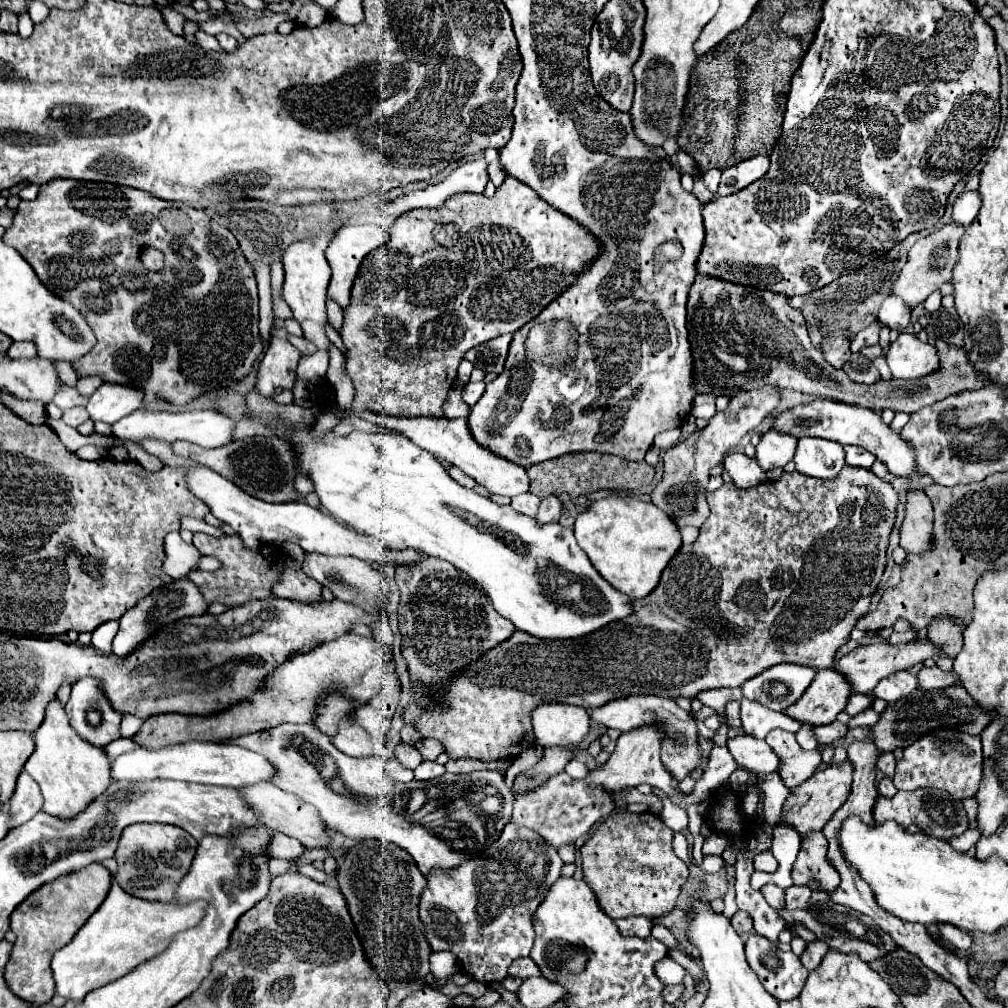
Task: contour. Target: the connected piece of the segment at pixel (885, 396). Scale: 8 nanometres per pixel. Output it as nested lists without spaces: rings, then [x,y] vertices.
[[[697,276],[695,284],[689,290],[687,310],[693,308],[693,322],[689,324],[689,340],[693,346],[695,358],[695,384],[699,392],[725,394],[735,396],[739,390],[753,390],[765,384],[777,384],[781,388],[793,388],[805,394],[815,394],[831,400],[839,400],[851,406],[871,408],[875,412],[891,408],[893,412],[917,412],[923,406],[939,402],[951,394],[961,390],[977,390],[987,384],[985,378],[979,378],[971,362],[967,360],[967,352],[963,348],[949,346],[937,340],[937,352],[941,356],[939,372],[931,372],[931,376],[923,376],[919,380],[879,380],[871,386],[855,384],[847,378],[843,370],[835,370],[821,354],[819,348],[809,338],[805,316],[799,308],[789,306],[789,296],[777,292],[765,292],[757,288],[747,288],[743,284],[727,284],[725,280],[715,280],[715,276]]]

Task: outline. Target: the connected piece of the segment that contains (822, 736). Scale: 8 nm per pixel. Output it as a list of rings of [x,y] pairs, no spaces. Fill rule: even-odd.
[[[835,720],[835,722],[825,724],[825,726],[813,726],[813,734],[815,734],[819,744],[829,746],[829,744],[835,744],[837,740],[841,740],[847,734],[847,724],[841,724],[841,722]]]

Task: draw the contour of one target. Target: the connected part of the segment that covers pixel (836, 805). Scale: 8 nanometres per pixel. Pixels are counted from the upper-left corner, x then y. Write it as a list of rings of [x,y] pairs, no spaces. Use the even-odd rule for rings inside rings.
[[[845,762],[829,766],[825,772],[817,772],[803,784],[791,788],[783,804],[783,824],[795,828],[801,836],[807,836],[809,832],[821,832],[823,826],[831,820],[831,816],[841,808],[841,804],[851,794],[851,780],[853,780],[853,766]]]

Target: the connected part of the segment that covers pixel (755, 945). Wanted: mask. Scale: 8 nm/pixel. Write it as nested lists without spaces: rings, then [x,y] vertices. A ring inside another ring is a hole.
[[[759,934],[747,936],[745,956],[771,996],[777,1000],[793,1000],[801,994],[809,972],[803,968],[799,956],[781,952],[775,944]]]

